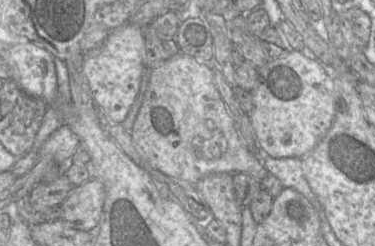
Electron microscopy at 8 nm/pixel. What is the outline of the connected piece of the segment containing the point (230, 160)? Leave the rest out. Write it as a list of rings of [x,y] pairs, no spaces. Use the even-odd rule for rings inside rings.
[[[179,52],[152,68],[144,101],[133,125],[131,136],[141,157],[163,174],[196,184],[211,173],[246,173],[259,182],[269,173],[263,162],[252,154],[236,130],[214,82],[212,66],[199,63]]]

